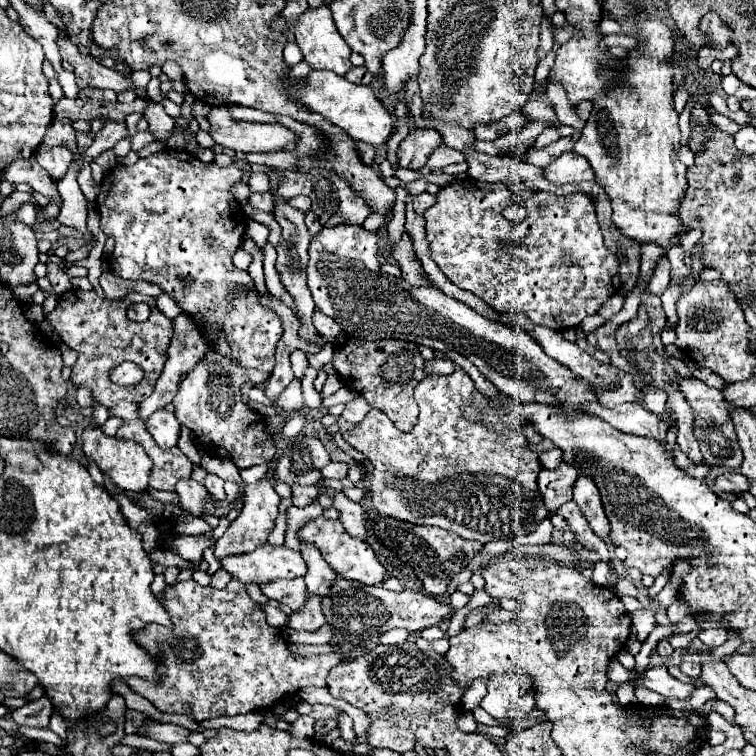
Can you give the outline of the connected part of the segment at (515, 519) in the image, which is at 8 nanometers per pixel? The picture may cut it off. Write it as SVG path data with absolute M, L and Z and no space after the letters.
M455 367L453 375L419 381L415 401L421 411L411 433L399 431L377 409L371 409L353 431L343 433L343 439L373 465L371 501L381 515L413 525L441 527L479 543L535 533L537 525L553 515L541 499L537 487L541 465L537 453L527 449L525 435L501 437L457 417L461 405L473 397L481 397L481 393L469 375Z

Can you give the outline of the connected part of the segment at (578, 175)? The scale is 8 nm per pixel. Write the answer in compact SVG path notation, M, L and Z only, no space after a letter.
M569 151L555 159L549 167L545 167L545 177L555 185L565 183L581 183L593 179L593 169L585 157Z

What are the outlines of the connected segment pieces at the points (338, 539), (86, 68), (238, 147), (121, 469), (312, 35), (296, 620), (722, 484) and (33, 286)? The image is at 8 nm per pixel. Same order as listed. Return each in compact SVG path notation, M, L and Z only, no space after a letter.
M319 515L317 519L307 521L307 523L297 531L297 539L299 539L301 543L311 543L311 545L315 545L315 547L321 551L323 559L331 565L331 569L333 569L339 577L343 577L343 579L351 579L351 581L357 581L357 583L361 583L361 585L381 585L385 579L389 579L389 573L387 573L387 569L379 563L375 551L373 551L365 541L351 537L351 535L345 531L345 527L341 525L339 519L331 521L331 519L325 519L323 515Z
M59 31L57 37L57 45L59 45L59 53L63 61L69 61L75 67L75 77L77 77L77 85L97 85L103 89L113 89L115 93L125 93L125 91L133 91L135 87L131 85L131 79L103 67L99 61L93 61L93 57L89 55L81 55L79 49L69 41L69 37L65 33Z
M213 107L207 115L211 129L209 135L215 139L217 145L233 149L233 151L243 151L243 153L271 153L283 149L287 143L297 141L297 135L283 125L267 125L267 123L247 123L247 121L235 121L227 107Z
M89 427L83 431L81 443L83 443L81 449L83 449L85 457L91 459L93 463L97 463L101 473L109 475L109 479L115 487L119 487L123 491L131 491L131 493L141 493L147 489L153 461L135 441L117 441L117 437L105 437L99 427Z
M321 5L317 9L307 9L303 15L299 15L295 19L295 23L291 25L291 31L295 35L295 41L305 57L305 61L313 69L329 69L329 71L335 71L337 75L345 75L351 69L351 61L349 61L351 49L343 41L343 37L337 33L327 5Z
M309 597L309 605L305 605L305 613L293 613L289 619L289 627L297 631L317 631L325 623L325 615L321 611L321 599Z
M729 471L729 473L723 473L723 475L717 477L717 491L741 495L741 493L749 491L749 483L747 483L747 479L741 473Z
M36 281L29 283L27 285L22 285L13 289L13 297L20 301L21 303L27 302L29 298L39 289Z

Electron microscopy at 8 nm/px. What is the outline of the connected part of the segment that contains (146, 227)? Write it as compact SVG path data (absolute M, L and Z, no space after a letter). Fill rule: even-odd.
M165 149L165 151L153 153L153 155L145 157L145 159L139 159L135 165L117 165L115 169L111 169L105 175L103 183L101 183L101 193L97 197L97 209L99 209L99 215L101 215L101 231L107 237L115 239L115 251L109 257L109 269L111 269L111 273L115 273L117 277L123 277L123 279L141 279L141 281L149 281L149 283L159 285L165 293L169 293L175 299L175 303L181 307L181 311L185 315L189 315L191 321L203 331L203 337L205 337L209 349L221 353L227 359L237 361L241 367L259 369L259 371L269 373L269 371L273 371L273 365L275 365L275 359L273 359L273 355L275 355L275 343L283 335L283 325L281 325L281 317L277 313L271 313L271 309L267 309L267 307L263 307L259 303L259 293L255 291L255 285L253 285L253 279L249 277L249 273L247 271L239 271L233 265L233 253L243 243L245 229L247 229L247 217L245 217L245 213L241 209L241 203L233 197L233 187L239 181L243 181L243 169L237 163L231 163L229 167L219 167L215 163L203 163L203 161L199 161L191 153ZM237 287L241 287L245 291L243 297L237 297L237 293L235 293Z

